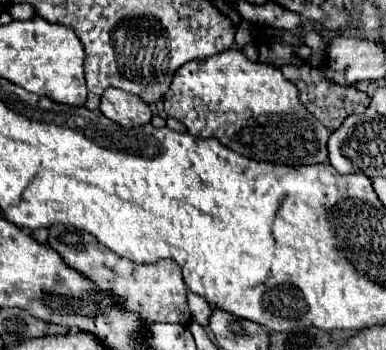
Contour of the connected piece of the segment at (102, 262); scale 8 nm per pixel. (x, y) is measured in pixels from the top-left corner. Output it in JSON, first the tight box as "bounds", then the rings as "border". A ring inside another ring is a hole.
{"bounds":[49,224,191,326],"border":[[[63,224],[49,228],[49,246],[59,252],[67,266],[89,278],[99,292],[109,292],[115,300],[121,300],[123,308],[137,314],[143,322],[175,322],[189,326],[191,312],[187,304],[187,284],[175,262],[159,260],[155,264],[135,264],[99,246],[91,234]]]}

